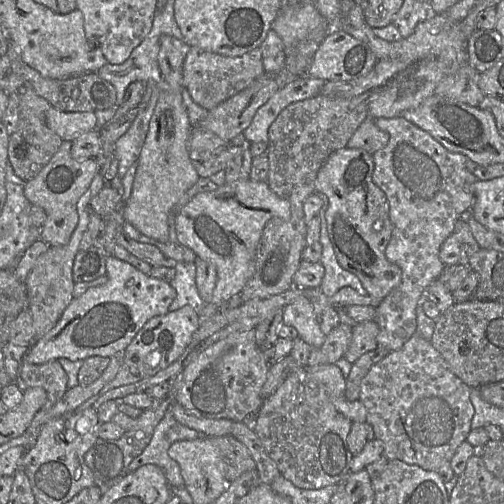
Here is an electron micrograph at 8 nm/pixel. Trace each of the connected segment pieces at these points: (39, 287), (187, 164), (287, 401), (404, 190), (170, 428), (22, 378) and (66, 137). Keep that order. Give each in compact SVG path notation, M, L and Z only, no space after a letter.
M98 172L89 188L82 194L77 203L78 224L69 242L64 246L50 246L36 260L26 280L27 307L11 322L9 342L19 346L29 347L34 341L42 338L59 321L65 309L70 305L74 296L74 281L72 269L74 259L79 251L79 244L85 231L88 230L90 201L104 187L104 179Z
M162 35L159 42L158 65L163 78L163 90L159 95L137 161L132 193L122 206L122 213L126 222L145 236L167 242L170 212L200 177L189 157L188 142L192 125L182 99L183 64L190 46L170 35Z
M336 364L293 369L256 413L255 433L281 475L298 488L320 489L350 473L353 455L348 436L353 422L333 405L333 399L345 396L345 390L346 379Z
M402 116L373 121L389 134L386 146L373 154L372 174L372 181L384 191L389 203L392 233L385 256L402 271L399 286L375 307L374 321L379 326L377 347L392 352L417 333L418 301L446 267L439 257L440 248L452 235L457 220L472 208L475 196L471 184L478 179L467 169L465 155L447 150L428 132Z
M169 408L155 427L149 444L129 464L128 471L134 471L147 464L155 464L164 471L170 487L185 487L180 467L169 456L168 449L176 441L194 440L200 436L202 435L198 431L179 423Z
M58 360L44 364L23 362L19 374L14 381L22 390L32 387L42 387L47 392L47 400L41 410L48 410L64 395L68 376Z
M50 106L46 123L63 141L74 141L81 135L98 129L94 112L63 112Z

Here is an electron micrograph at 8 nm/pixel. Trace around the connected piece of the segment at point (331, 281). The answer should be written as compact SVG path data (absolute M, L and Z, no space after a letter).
M323 196L323 200L324 204L319 211L319 243L322 245L322 255L320 263L325 268L325 274L320 285L320 290L328 297L333 296L343 287L351 287L362 296L369 295L366 289L363 287L359 278L355 274L343 269L336 258L333 245L327 231L327 223L325 219L325 212L328 207L327 197Z

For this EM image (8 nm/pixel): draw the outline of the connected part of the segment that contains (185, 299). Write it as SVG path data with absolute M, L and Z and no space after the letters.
M177 262L176 273L171 286L176 291L176 297L169 306L169 311L175 311L185 305L191 306L197 312L202 310L205 302L198 293L195 276L196 267L192 262Z

